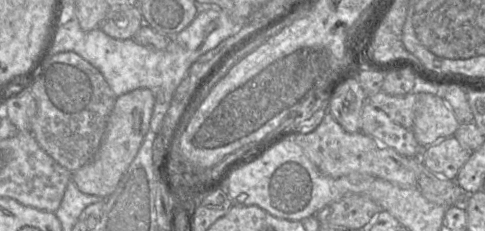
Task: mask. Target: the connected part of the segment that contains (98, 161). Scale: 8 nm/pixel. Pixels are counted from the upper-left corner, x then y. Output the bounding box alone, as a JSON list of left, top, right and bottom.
[71,88,155,198]

